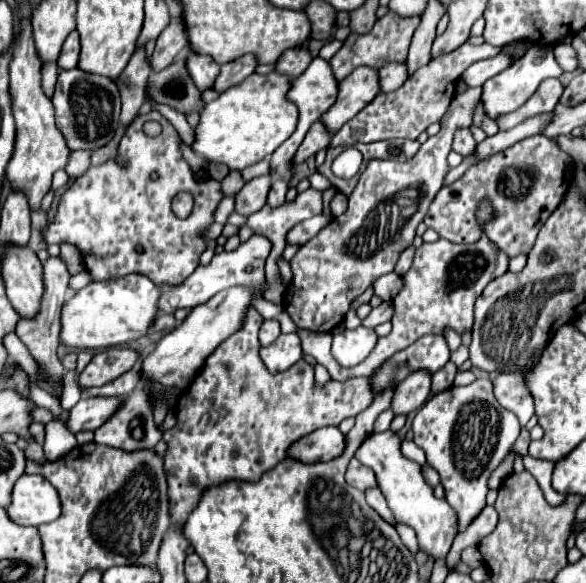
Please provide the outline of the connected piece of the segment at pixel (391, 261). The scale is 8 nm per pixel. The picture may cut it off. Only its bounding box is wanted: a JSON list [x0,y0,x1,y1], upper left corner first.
[285,87,481,331]

